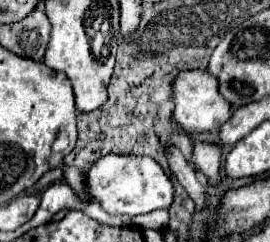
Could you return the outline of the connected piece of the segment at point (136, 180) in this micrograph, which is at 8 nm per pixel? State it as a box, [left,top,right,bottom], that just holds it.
[85,154,173,214]

